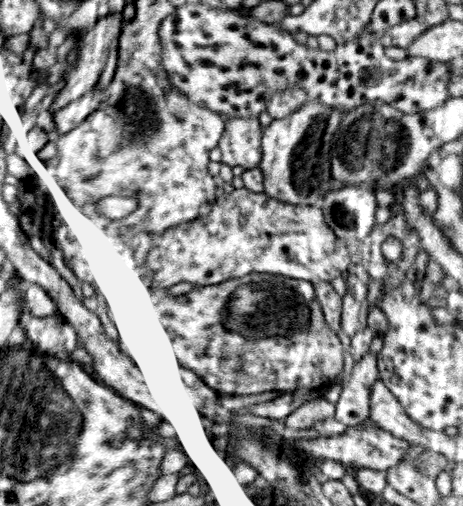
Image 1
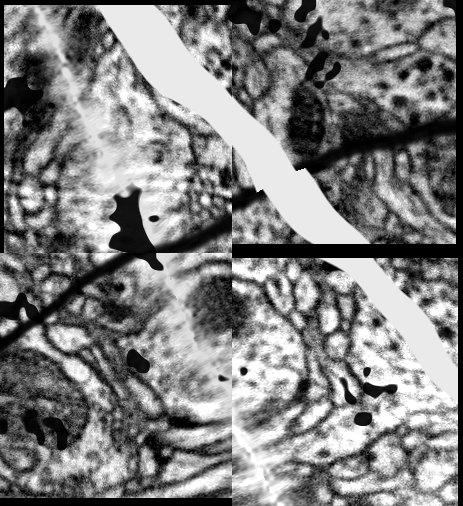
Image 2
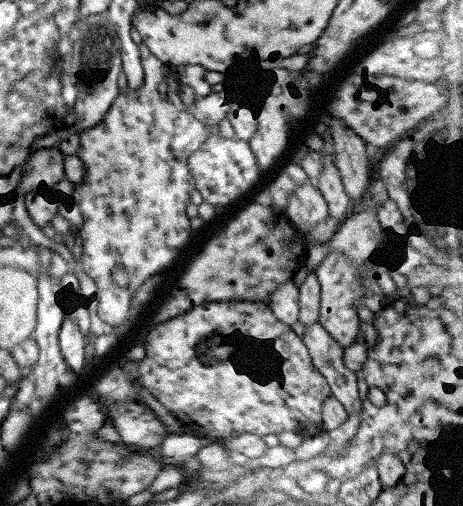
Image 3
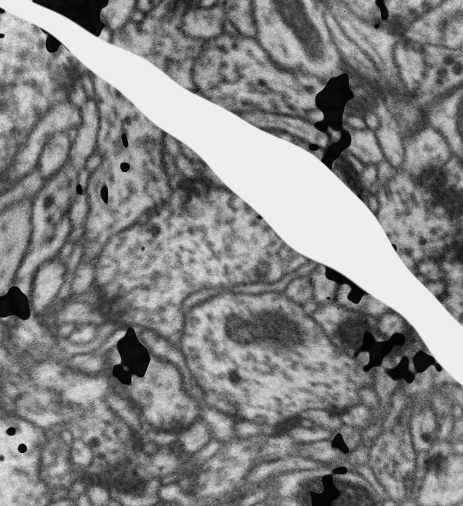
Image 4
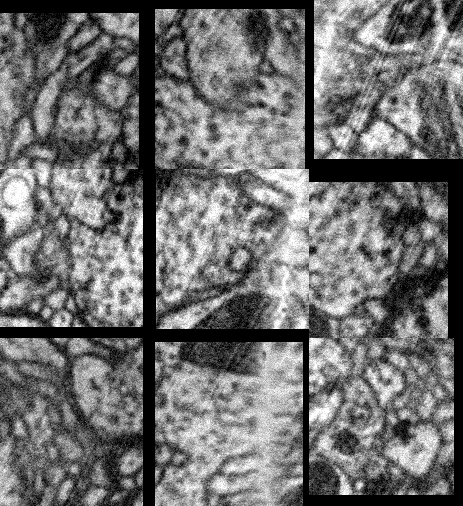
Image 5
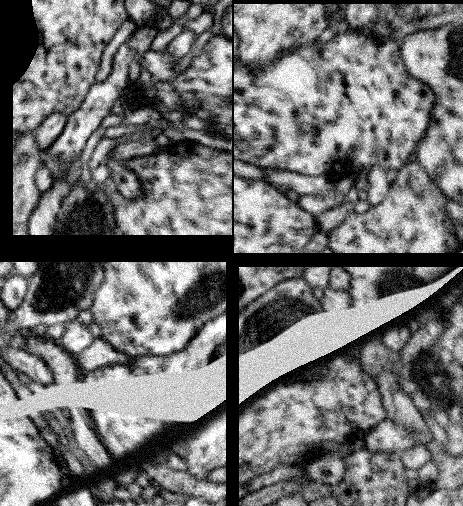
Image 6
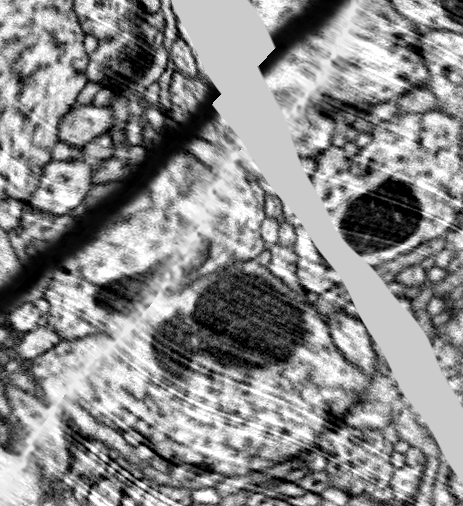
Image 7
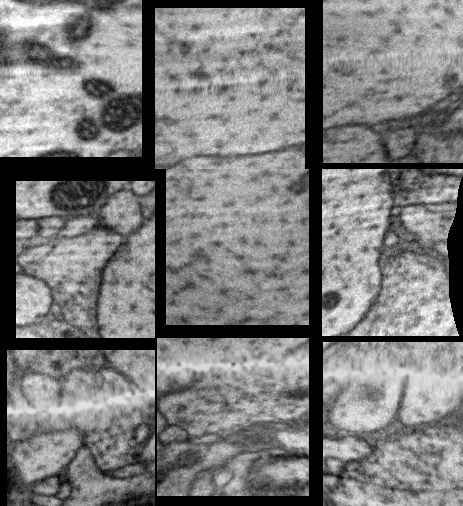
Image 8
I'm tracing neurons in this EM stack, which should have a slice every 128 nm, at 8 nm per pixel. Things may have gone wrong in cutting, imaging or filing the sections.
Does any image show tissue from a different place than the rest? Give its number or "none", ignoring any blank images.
8

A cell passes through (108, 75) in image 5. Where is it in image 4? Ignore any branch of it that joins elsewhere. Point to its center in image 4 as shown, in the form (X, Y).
(210, 23)

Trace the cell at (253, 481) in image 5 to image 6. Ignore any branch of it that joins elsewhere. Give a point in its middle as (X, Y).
(167, 479)

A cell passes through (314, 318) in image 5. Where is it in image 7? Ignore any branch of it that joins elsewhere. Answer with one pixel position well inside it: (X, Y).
(283, 262)

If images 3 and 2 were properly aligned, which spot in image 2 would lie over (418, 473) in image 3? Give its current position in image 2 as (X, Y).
(422, 441)

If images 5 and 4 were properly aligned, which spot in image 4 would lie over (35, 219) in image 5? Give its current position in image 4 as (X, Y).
(71, 228)

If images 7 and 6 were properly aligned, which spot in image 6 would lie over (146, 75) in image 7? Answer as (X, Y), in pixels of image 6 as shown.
(183, 33)

